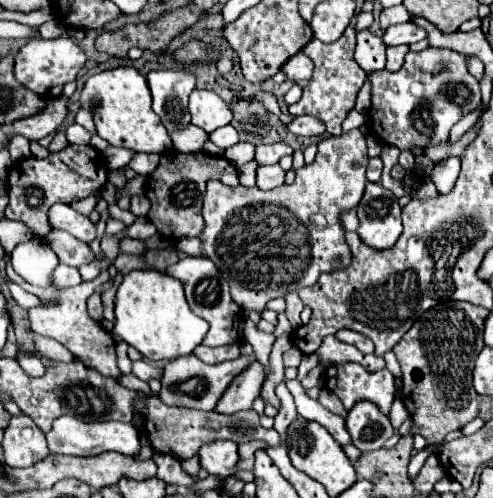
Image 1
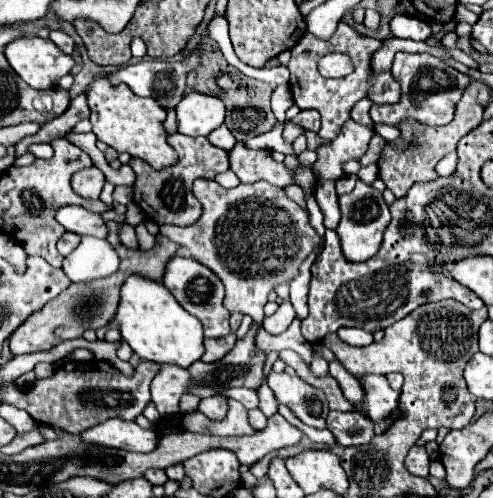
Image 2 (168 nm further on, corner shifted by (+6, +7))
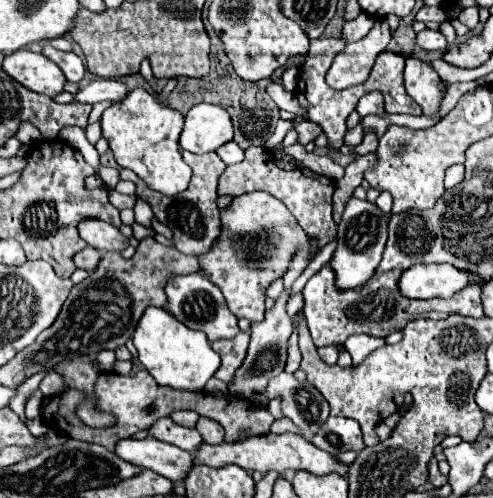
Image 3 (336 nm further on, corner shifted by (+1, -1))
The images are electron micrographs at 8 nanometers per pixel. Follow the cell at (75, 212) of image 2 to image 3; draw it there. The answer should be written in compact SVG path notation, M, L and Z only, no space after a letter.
M82 220L82 224L78 224L78 232L88 242L88 246L100 252L122 252L128 248L128 238L122 236L116 226L104 220Z

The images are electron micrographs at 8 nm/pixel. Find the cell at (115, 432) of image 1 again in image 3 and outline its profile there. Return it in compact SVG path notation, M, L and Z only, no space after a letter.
M152 436L144 440L134 440L134 438L120 440L116 454L134 466L150 468L172 482L184 480L188 476L186 472L190 472L194 466L194 456L190 452L160 442Z

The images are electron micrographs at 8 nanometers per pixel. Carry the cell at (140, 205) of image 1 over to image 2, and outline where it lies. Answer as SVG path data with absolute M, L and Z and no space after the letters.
M131 202L129 206L127 206L127 212L125 212L125 222L127 224L131 224L131 226L137 226L137 224L141 224L143 222L143 212L141 212L141 208L135 204L135 202Z

